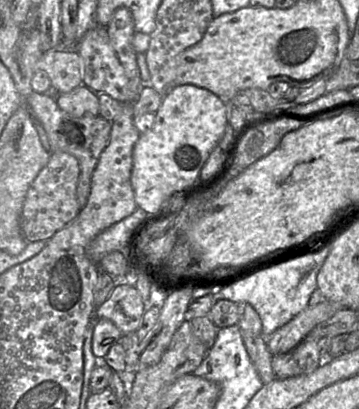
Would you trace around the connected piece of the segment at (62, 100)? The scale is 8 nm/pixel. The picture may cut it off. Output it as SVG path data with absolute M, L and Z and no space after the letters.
M83 83L70 92L58 94L56 101L63 111L74 117L100 115L98 95Z

